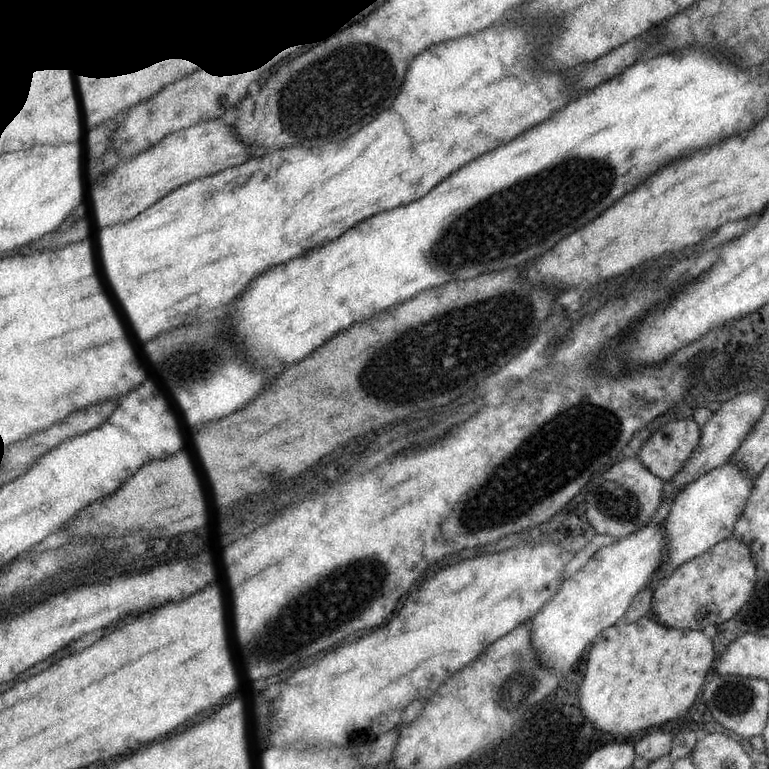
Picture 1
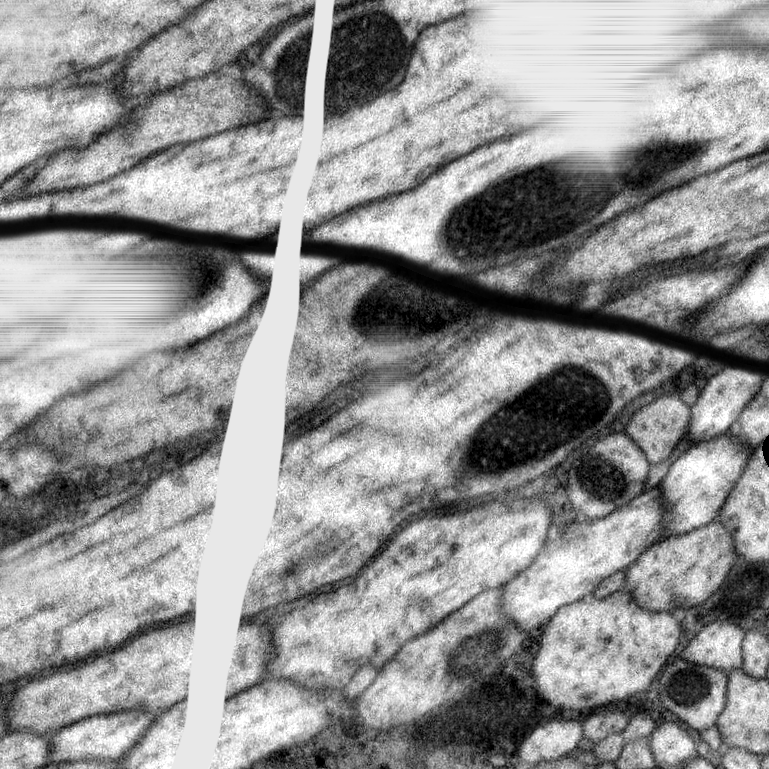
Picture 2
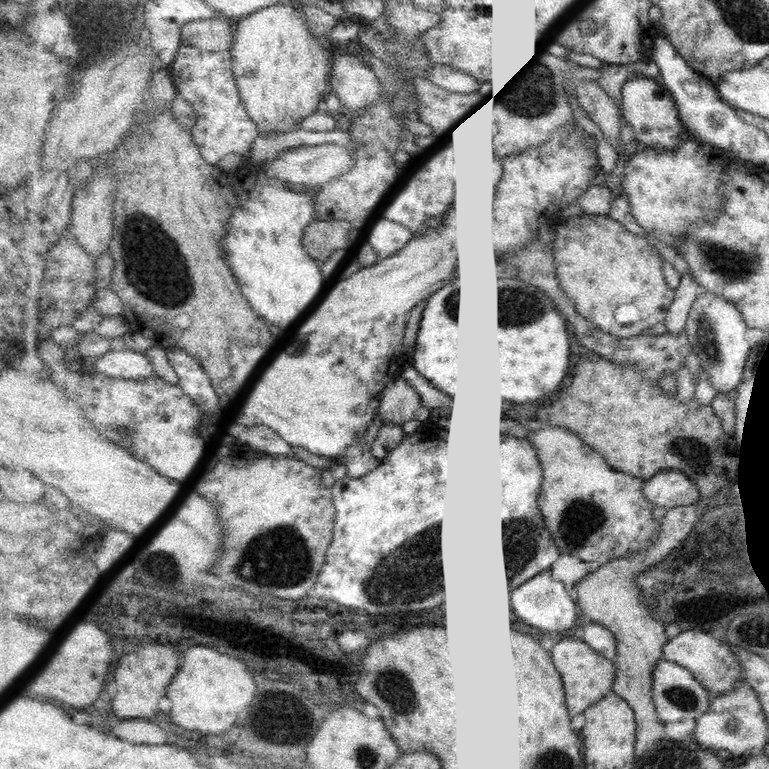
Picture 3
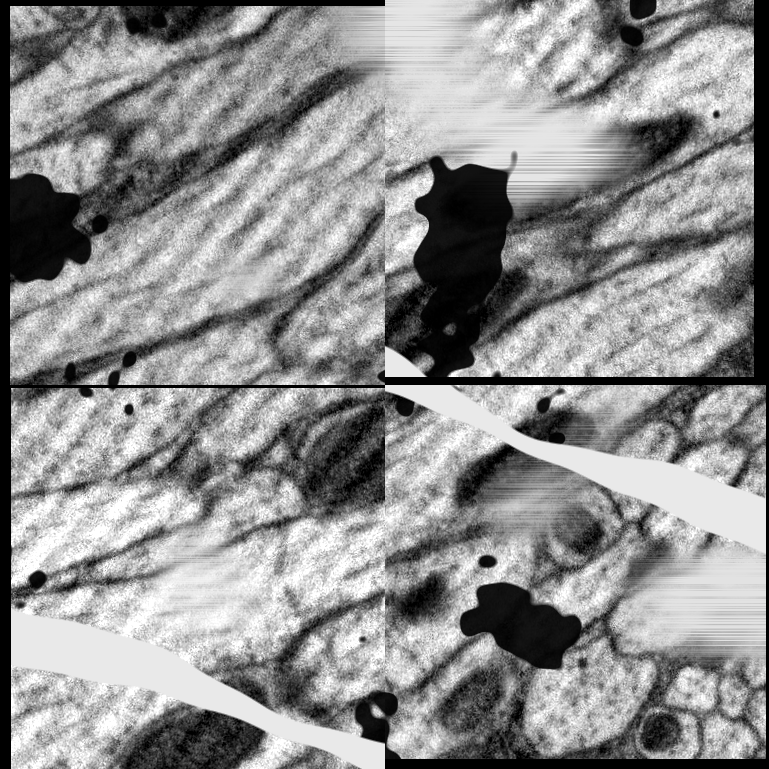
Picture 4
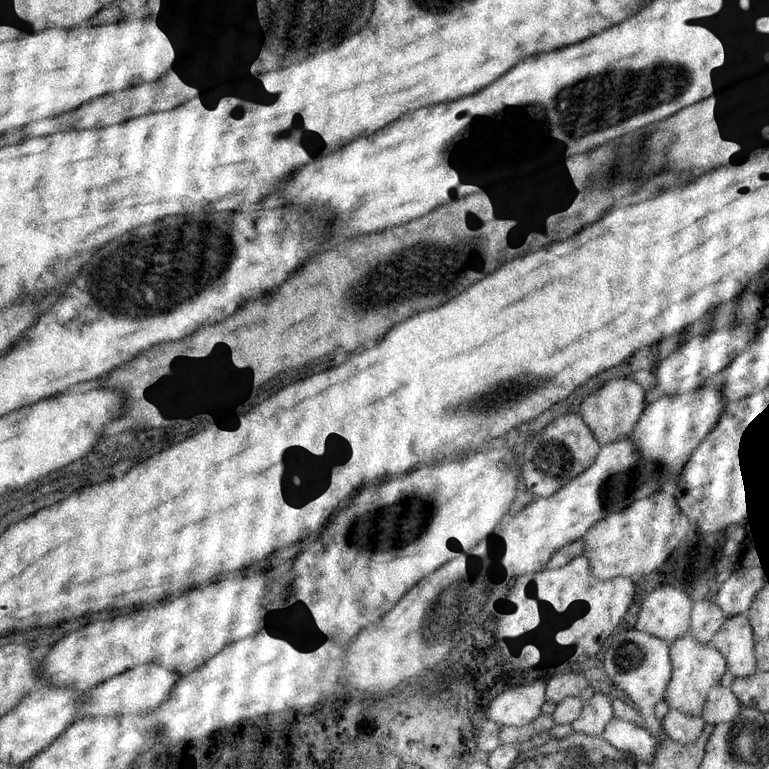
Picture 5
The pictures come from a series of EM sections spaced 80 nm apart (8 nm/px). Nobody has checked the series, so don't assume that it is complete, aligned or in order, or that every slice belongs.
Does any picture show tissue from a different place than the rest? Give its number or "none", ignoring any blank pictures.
3

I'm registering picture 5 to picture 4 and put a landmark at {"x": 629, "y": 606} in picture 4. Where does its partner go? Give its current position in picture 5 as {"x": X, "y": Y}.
{"x": 602, "y": 531}

